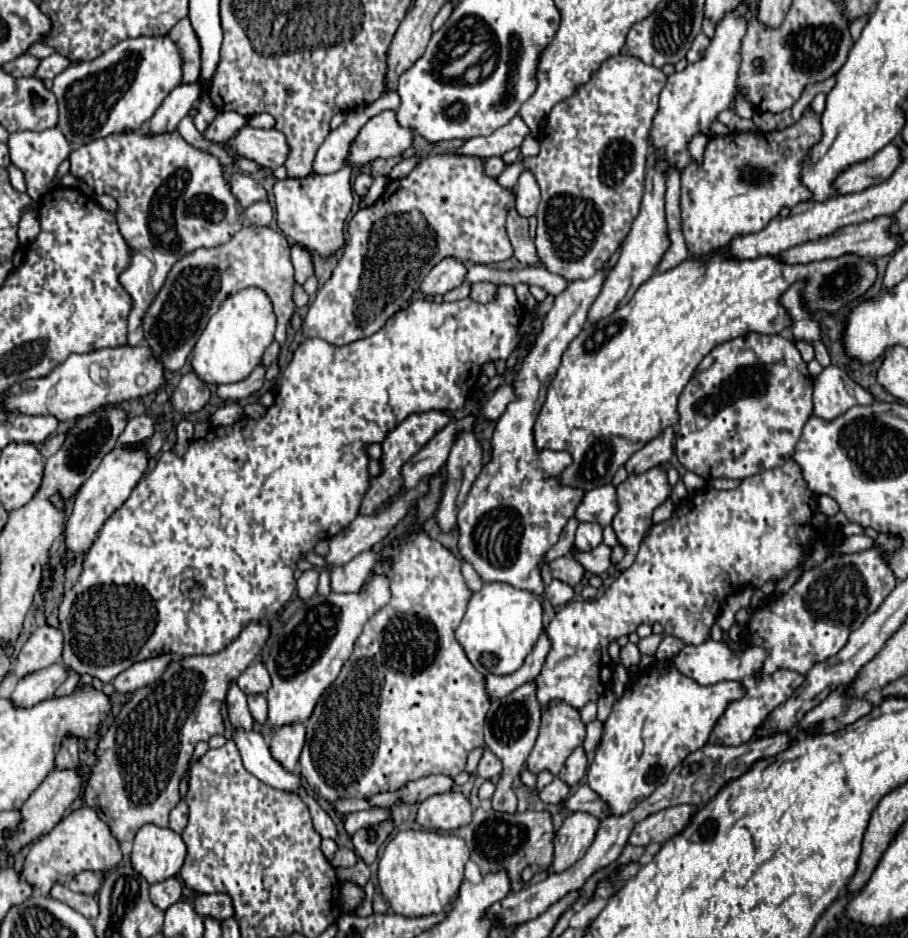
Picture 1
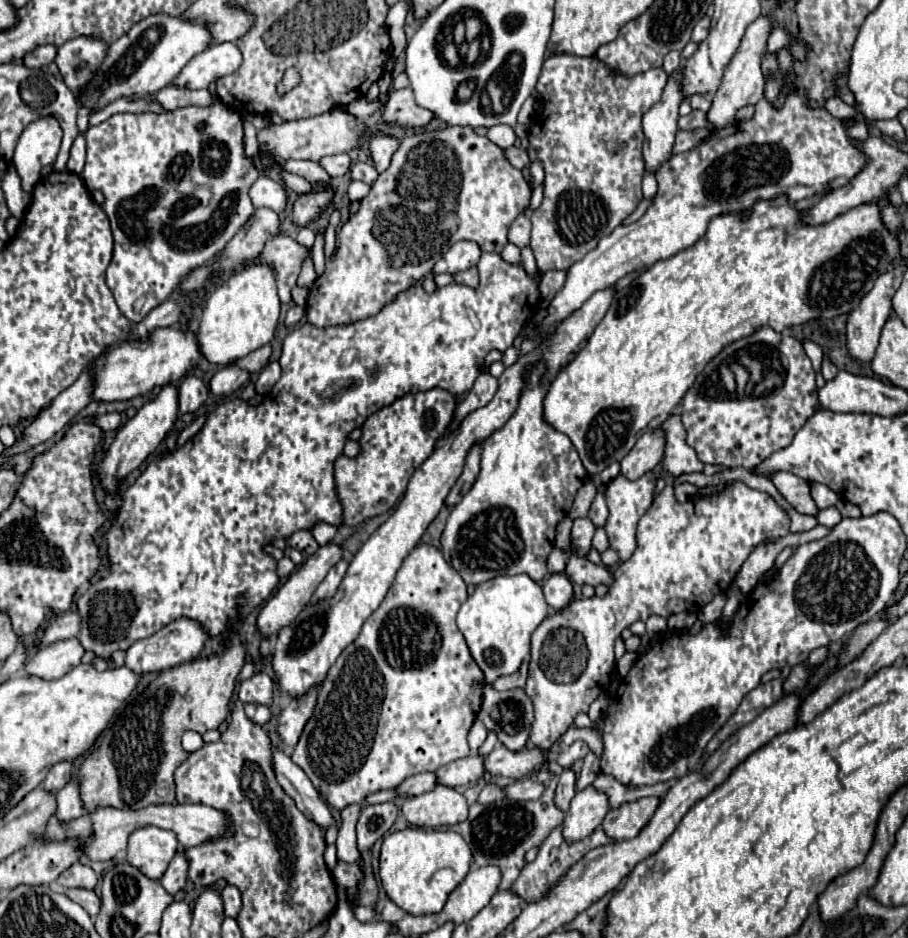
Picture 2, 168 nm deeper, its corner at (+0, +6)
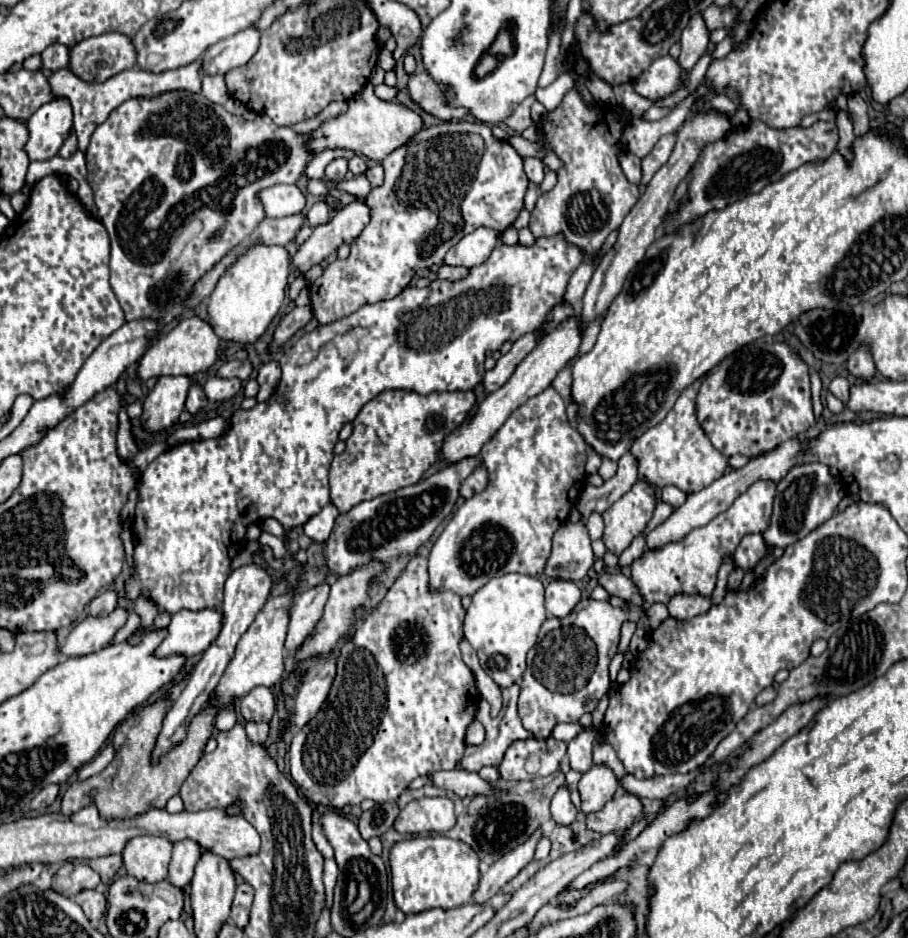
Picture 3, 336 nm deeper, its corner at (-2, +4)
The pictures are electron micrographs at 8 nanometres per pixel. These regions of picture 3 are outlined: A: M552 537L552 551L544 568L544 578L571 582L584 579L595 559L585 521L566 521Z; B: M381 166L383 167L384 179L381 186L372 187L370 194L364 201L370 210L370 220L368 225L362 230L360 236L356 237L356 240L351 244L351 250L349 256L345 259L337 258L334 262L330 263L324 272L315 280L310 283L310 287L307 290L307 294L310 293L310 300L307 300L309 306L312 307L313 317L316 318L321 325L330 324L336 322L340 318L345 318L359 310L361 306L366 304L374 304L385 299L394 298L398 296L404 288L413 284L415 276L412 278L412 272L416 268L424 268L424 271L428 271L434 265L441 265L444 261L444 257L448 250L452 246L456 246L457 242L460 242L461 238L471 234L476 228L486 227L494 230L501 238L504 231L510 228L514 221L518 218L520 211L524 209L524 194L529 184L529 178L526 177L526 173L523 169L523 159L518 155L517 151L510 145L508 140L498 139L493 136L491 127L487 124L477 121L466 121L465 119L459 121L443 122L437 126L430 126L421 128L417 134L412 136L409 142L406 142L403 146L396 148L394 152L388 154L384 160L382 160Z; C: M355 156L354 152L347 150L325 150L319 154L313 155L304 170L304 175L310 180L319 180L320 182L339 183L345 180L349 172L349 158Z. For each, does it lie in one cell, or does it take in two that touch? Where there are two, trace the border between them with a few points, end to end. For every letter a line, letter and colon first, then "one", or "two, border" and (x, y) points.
A: one
B: one
C: two, border (348, 159), (342, 156), (336, 157), (325, 168), (326, 178)

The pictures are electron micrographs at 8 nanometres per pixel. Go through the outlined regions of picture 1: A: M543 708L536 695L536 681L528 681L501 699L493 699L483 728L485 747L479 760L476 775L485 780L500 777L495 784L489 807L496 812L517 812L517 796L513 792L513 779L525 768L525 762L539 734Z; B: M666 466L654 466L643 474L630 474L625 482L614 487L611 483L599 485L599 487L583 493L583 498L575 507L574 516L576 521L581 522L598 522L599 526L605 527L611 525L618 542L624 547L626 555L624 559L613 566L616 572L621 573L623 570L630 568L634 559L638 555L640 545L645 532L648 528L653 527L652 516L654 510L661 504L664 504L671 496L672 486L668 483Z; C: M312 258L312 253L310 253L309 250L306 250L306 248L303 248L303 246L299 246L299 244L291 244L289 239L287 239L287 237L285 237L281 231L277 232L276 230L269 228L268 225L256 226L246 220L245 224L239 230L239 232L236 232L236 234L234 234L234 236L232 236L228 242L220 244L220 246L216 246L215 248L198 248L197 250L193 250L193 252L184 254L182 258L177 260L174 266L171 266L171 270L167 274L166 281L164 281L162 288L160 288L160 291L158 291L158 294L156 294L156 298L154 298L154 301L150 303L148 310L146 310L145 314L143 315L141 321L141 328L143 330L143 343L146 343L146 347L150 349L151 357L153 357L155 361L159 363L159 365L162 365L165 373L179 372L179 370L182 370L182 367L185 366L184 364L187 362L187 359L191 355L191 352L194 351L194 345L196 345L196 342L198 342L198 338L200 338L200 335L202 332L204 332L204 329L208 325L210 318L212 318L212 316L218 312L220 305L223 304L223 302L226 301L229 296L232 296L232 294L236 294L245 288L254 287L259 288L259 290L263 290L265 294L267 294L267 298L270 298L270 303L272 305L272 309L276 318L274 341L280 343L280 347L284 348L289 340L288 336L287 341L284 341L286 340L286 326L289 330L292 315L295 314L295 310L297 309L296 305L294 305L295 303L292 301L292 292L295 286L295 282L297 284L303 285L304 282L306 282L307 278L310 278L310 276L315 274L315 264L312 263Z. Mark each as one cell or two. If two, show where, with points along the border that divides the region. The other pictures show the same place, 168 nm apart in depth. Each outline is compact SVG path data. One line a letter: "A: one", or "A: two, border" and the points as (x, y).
A: two, border (485, 747), (501, 761), (502, 770), (500, 776)
B: two, border (616, 487), (618, 509), (610, 522), (611, 524)
C: two, border (292, 244), (290, 246), (290, 260), (294, 270), (295, 281)

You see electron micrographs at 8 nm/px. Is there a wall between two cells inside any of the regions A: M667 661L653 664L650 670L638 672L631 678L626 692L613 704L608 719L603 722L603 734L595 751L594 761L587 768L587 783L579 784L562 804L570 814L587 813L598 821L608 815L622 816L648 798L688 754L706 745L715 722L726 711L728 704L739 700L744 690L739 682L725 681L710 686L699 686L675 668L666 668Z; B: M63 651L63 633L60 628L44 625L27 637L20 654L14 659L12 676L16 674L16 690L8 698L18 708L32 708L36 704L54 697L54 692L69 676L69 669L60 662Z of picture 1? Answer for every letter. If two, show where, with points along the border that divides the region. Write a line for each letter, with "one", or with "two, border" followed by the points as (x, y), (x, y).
A: two, border (588, 783), (605, 804), (609, 814)
B: two, border (59, 662), (57, 661), (42, 667), (16, 680)

